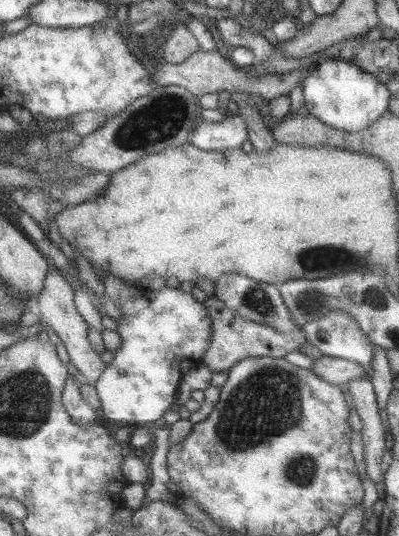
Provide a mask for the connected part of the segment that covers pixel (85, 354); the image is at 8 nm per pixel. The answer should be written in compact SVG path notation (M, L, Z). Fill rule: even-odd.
M53 267L48 270L48 276L44 280L44 289L36 298L33 309L36 311L40 322L45 326L51 327L63 343L68 353L68 361L71 365L87 378L89 384L93 384L101 376L101 372L105 369L106 364L101 362L99 354L93 351L89 338L87 337L88 326L75 310L73 303L73 289L61 277L58 270Z

